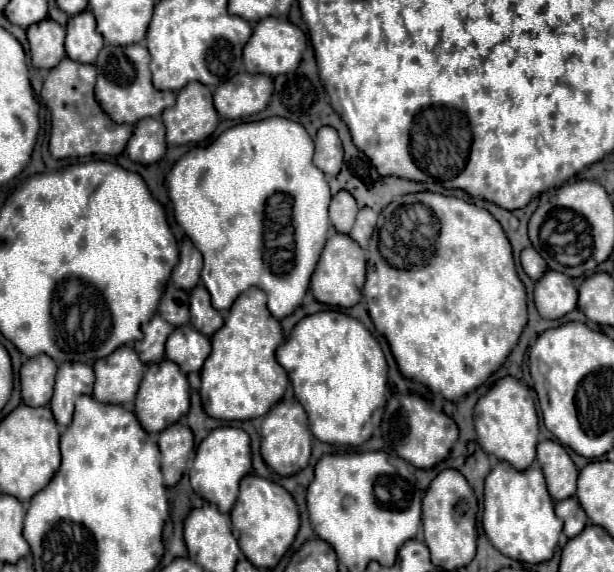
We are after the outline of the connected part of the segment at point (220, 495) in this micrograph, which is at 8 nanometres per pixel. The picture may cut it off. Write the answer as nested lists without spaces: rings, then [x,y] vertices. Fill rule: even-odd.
[[[217,427],[197,447],[195,459],[189,467],[189,479],[191,479],[193,491],[199,497],[217,505],[219,511],[229,513],[239,493],[239,479],[247,475],[249,469],[251,469],[249,435],[237,427]]]

